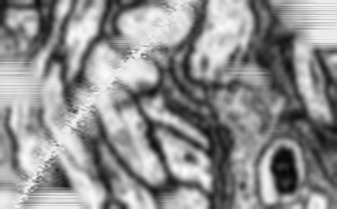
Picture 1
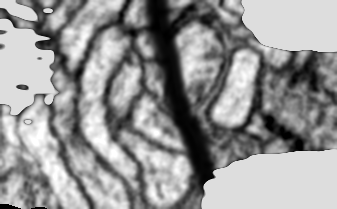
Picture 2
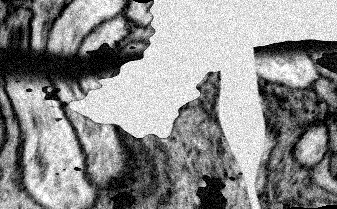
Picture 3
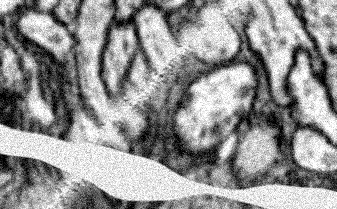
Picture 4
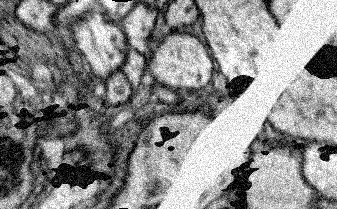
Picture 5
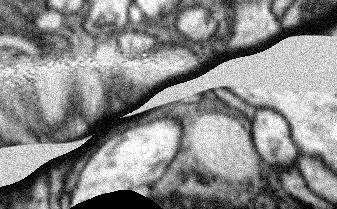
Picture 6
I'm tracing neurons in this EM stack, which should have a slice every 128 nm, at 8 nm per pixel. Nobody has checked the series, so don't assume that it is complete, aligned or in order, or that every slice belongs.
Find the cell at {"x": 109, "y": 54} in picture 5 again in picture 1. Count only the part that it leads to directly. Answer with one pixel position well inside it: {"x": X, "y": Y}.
{"x": 126, "y": 129}

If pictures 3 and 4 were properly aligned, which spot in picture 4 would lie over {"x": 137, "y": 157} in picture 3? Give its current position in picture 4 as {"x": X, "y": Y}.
{"x": 184, "y": 164}

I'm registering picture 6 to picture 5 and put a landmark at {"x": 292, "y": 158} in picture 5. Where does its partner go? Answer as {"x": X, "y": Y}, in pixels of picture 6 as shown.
{"x": 239, "y": 121}

